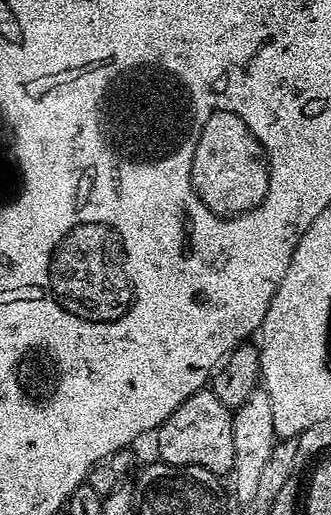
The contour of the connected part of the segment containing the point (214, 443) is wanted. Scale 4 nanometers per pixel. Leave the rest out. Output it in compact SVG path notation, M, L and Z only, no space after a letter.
M210 391L190 395L174 415L167 417L155 430L156 453L166 465L197 465L211 473L226 475L234 467L234 435L232 413Z

